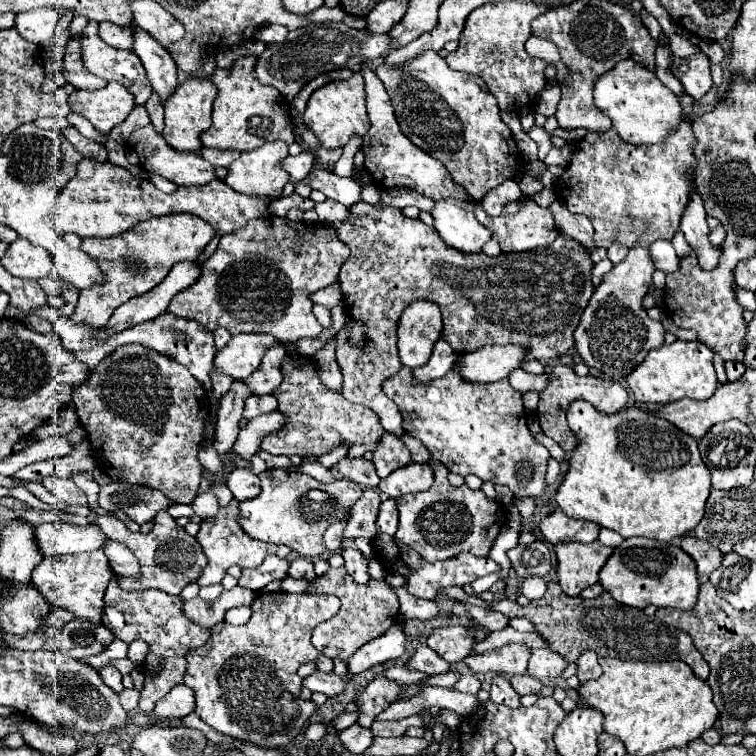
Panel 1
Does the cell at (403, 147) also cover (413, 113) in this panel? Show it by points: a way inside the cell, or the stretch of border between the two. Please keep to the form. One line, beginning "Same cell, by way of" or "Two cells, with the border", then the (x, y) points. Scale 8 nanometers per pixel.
Two cells, with the border (376, 74), (385, 85), (385, 90), (391, 99), (401, 132), (415, 146), (424, 150), (429, 156), (440, 160), (451, 175)

